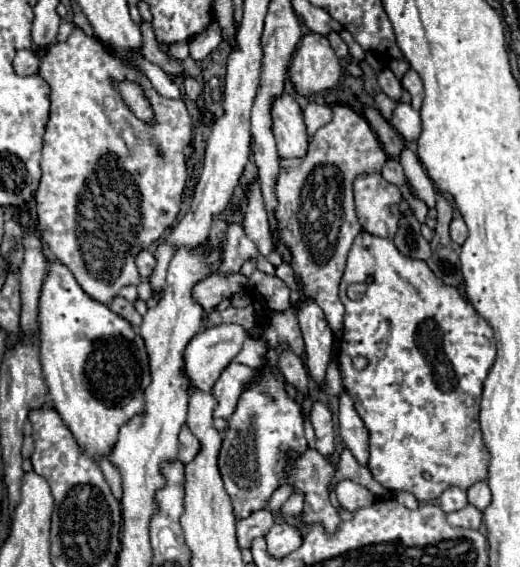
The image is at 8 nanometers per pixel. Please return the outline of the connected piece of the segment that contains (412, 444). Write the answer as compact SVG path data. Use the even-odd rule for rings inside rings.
M361 231L355 237L355 243L349 251L347 257L347 267L339 285L339 297L341 303L345 305L345 321L343 321L343 337L341 337L341 349L339 349L339 365L341 365L341 377L343 377L343 385L345 389L349 389L355 397L355 405L357 411L361 415L361 419L365 421L367 429L369 429L369 471L373 473L373 477L389 491L407 491L411 495L415 495L417 501L429 503L441 497L441 493L449 487L459 487L459 489L469 489L471 485L479 483L479 481L487 481L487 473L489 473L489 451L483 443L481 437L481 429L479 429L479 403L481 403L481 393L483 393L483 383L495 363L497 351L495 351L495 339L493 339L493 329L489 327L489 323L473 309L473 305L451 285L445 285L429 267L425 261L415 261L409 259L405 255L401 255L397 251L397 247L393 245L391 239L381 239L381 237L373 237L371 233ZM367 277L373 277L373 281L367 285L367 291L363 295L361 301L349 301L345 295L347 285L351 283L365 283ZM355 357L365 357L367 359L367 367L363 371L359 371L353 365Z

